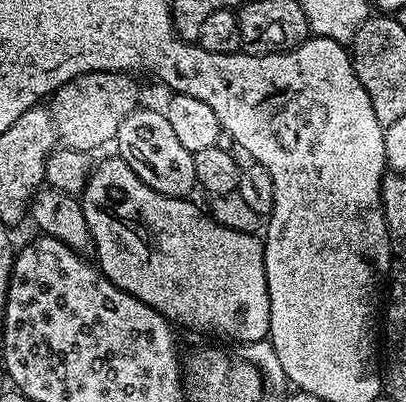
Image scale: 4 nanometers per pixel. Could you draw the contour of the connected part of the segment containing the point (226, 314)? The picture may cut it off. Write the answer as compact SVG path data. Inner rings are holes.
M117 156L106 158L99 166L97 163L91 169L82 188L80 205L84 212L86 226L90 230L92 250L98 253L96 265L109 282L116 284L118 290L136 296L136 300L148 304L148 308L160 312L172 324L177 324L179 327L181 327L180 325L187 326L188 329L195 330L198 334L211 334L214 338L227 338L230 342L242 342L241 344L261 342L269 335L270 301L268 300L268 284L264 272L264 252L262 251L262 242L253 233L242 233L225 227L224 224L220 224L212 218L209 213L204 212L203 207L201 210L200 207L193 206L186 198L169 198L148 188L148 184L144 184L144 180L140 180L140 176L136 176L136 172L132 172L132 168L128 168L126 161Z

